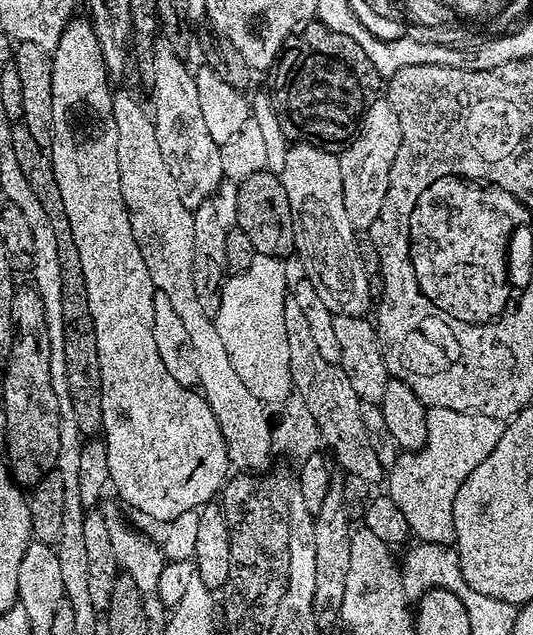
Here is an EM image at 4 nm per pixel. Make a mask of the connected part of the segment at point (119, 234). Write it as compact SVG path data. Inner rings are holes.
M76 16L67 23L65 32L61 32L61 40L51 54L53 64L53 132L49 153L53 172L57 180L57 188L61 188L61 204L65 204L65 216L69 220L69 228L73 232L73 244L77 244L77 256L81 256L81 272L85 272L85 292L89 296L89 312L93 312L93 324L97 332L97 356L101 364L101 412L103 413L102 437L109 452L110 485L119 489L119 494L135 510L156 518L160 524L166 524L181 516L181 512L199 510L212 501L211 498L220 493L224 482L229 477L227 461L227 445L221 436L221 428L217 424L217 416L213 416L213 408L209 408L207 399L198 389L177 384L169 372L165 372L165 364L161 364L161 356L157 353L157 344L153 341L153 300L156 288L149 276L149 268L145 268L145 260L141 260L141 248L137 248L137 240L133 236L133 228L129 224L129 212L125 208L125 200L121 196L121 172L117 172L117 124L113 121L112 83L107 76L105 60L101 52L99 37L94 25L86 17Z

